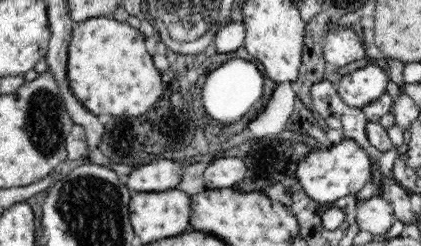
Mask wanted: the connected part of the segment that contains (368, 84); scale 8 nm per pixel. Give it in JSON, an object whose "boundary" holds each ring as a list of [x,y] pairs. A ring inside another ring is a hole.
{"boundary":[[[369,63],[361,69],[343,75],[336,84],[339,96],[350,107],[362,109],[387,92],[389,75],[381,64]]]}

